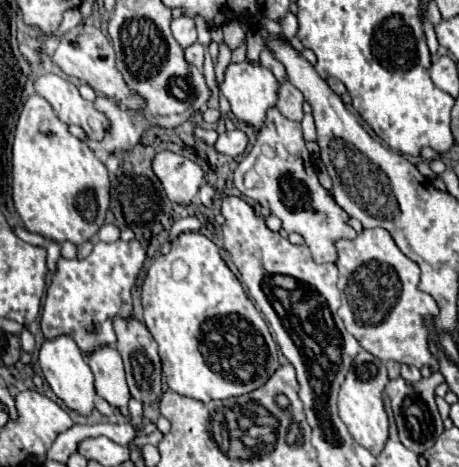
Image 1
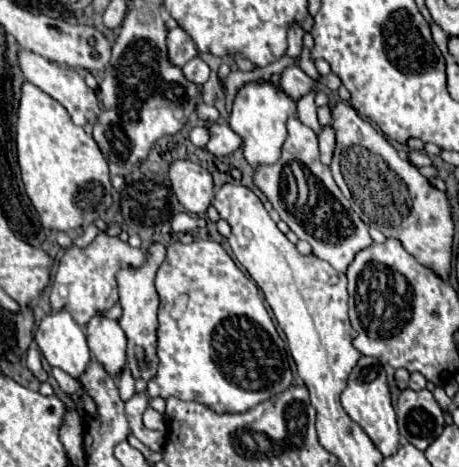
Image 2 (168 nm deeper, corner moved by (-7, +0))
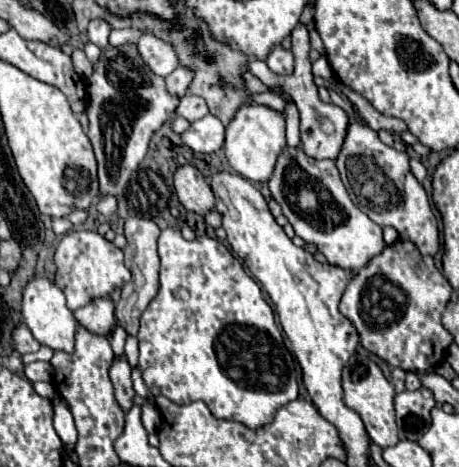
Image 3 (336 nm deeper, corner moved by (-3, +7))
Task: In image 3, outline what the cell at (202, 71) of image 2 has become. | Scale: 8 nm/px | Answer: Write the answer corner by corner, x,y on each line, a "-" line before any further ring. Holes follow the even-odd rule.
179,65
173,73
169,73
169,75
165,77
167,89
169,89
173,95
183,97
183,95
187,93
187,89
189,89
193,77
195,77
193,69
189,69
189,67
185,67
185,65

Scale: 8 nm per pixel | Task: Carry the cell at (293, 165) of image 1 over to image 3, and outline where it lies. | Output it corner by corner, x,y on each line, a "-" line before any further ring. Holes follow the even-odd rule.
285,147
267,185
271,197
281,205
281,211
293,225
295,233
305,243
315,245
331,265
353,271
363,267
385,247
383,229
361,213
349,199
347,189
339,179
335,161
317,161
307,157
299,147

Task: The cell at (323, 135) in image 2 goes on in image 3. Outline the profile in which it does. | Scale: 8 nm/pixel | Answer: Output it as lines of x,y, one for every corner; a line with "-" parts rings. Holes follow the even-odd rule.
297,25
291,33
291,51
295,55
295,71
287,77
279,77
267,67
263,65
263,61
259,59
249,59
247,67
253,75
257,75
265,85
267,81
273,81
269,85
279,85
285,93
291,95
291,99
295,101
297,109
299,109
299,115
301,115
301,147
303,151
313,157
313,159
335,159
341,145
343,145
343,139
345,139
345,129
349,125
349,117
347,113
337,107
337,105
329,105
329,103
323,103
317,95
317,85
313,83
313,73
311,73
311,61
309,61
309,35
307,35
307,27
305,25

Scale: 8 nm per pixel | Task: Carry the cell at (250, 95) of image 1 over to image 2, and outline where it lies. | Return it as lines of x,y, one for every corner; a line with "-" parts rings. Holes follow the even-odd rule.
249,82
245,84
233,102
229,126
235,134
243,138
243,158
251,168
275,164
281,156
281,146
287,138
287,118
297,110
295,102
285,94
277,92
273,84
257,84

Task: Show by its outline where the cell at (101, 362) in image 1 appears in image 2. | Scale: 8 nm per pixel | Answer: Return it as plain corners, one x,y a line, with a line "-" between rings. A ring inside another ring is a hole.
93,316
87,322
85,334
93,358
97,358
107,372
111,372
111,376
117,376
125,366
127,348
127,338
123,336
119,322
107,316

